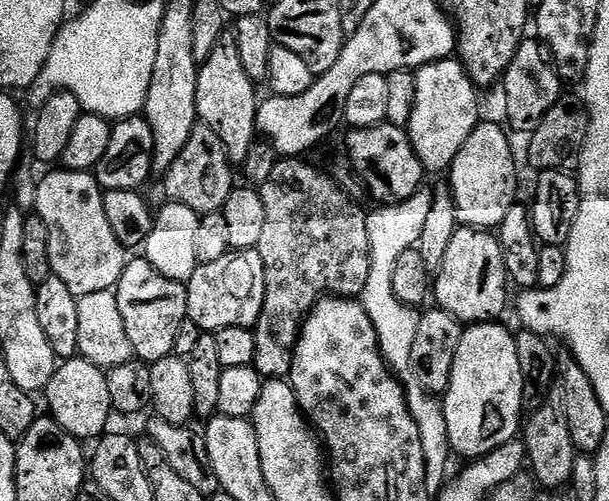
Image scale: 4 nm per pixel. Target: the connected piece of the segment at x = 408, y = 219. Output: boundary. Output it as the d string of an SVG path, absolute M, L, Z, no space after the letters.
M422 187L415 195L411 195L405 201L377 207L377 210L374 213L370 212L365 219L371 243L371 271L367 275L367 287L362 291L359 300L364 305L371 323L375 327L377 341L381 345L382 357L385 358L390 370L397 375L401 375L401 372L404 374L408 370L411 359L411 343L415 343L415 331L419 327L419 313L414 306L404 305L399 303L399 299L395 299L395 291L391 287L391 275L395 271L395 263L399 259L399 255L403 255L403 251L416 246L419 235L423 231L423 223L427 223L427 211L432 202L432 192L428 188Z

